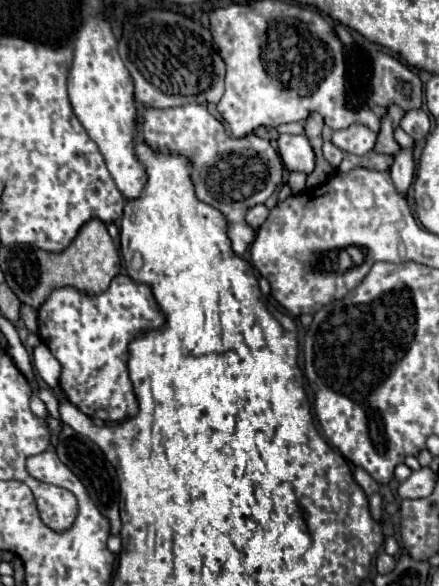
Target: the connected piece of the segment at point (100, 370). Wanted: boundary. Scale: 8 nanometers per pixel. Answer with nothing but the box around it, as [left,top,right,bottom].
[38,274,166,420]

